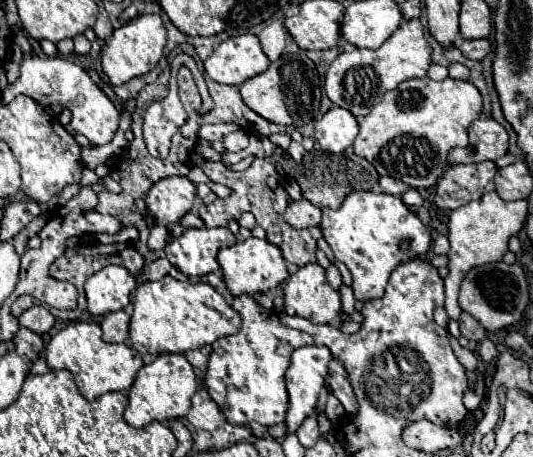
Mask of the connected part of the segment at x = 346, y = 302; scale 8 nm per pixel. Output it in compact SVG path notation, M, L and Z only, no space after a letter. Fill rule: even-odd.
M341 286L339 294L341 294L341 302L343 302L343 312L351 314L351 312L353 312L353 304L355 304L355 296L353 296L353 290L351 290L349 286Z

